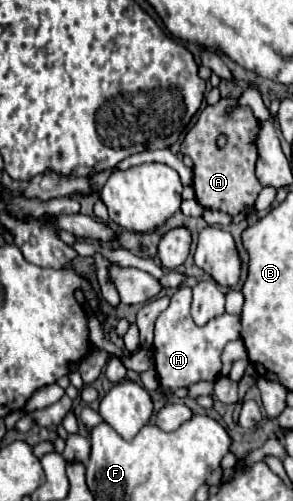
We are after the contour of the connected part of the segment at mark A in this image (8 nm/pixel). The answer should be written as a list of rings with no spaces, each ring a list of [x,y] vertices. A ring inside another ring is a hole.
[[[221,98],[215,106],[207,106],[201,114],[197,124],[187,132],[181,154],[193,160],[193,190],[197,202],[203,208],[227,212],[231,216],[239,214],[243,208],[255,204],[257,194],[261,192],[259,180],[255,176],[255,162],[257,162],[257,138],[259,120],[253,116],[249,106],[239,106],[237,98]],[[227,106],[235,110],[229,114]],[[225,136],[225,146],[217,146],[217,138]]]

